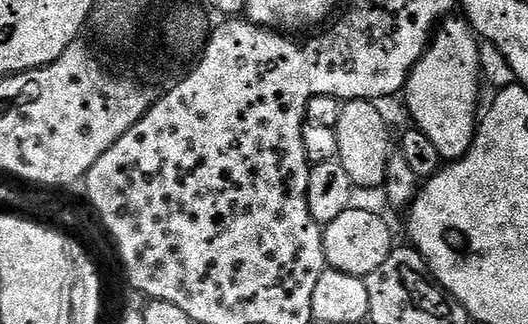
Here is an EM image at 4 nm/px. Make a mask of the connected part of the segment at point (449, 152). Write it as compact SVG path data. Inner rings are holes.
M447 19L438 26L437 32L434 34L433 40L427 50L424 53L422 59L411 68L411 74L407 80L405 86L405 98L407 97L407 109L411 112L414 128L425 131L425 135L429 135L429 140L437 146L437 151L441 151L444 162L450 163L458 161L460 157L466 155L471 150L471 144L475 138L475 130L477 128L477 122L481 117L481 105L479 109L479 83L481 84L481 70L479 64L479 51L480 51L480 38L477 36L475 30L467 23L466 20L458 19L459 21L451 21Z

